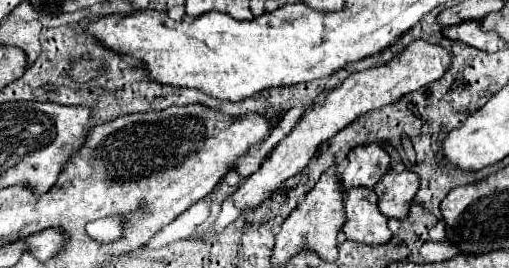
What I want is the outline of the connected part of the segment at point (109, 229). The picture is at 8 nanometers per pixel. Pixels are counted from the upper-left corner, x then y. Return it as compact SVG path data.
M113 215L113 217L105 217L105 219L97 219L89 223L87 235L101 245L109 245L123 235L123 229L125 229L125 217Z

